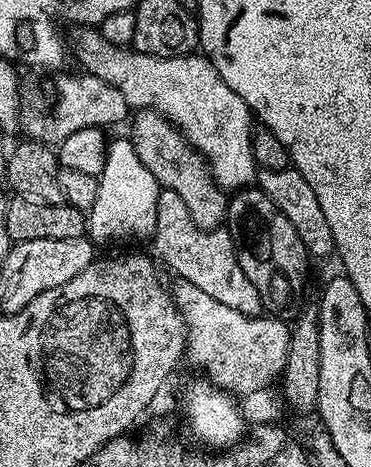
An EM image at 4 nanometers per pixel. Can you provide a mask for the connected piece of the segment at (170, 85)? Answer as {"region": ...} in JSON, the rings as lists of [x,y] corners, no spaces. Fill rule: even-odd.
{"region":[[[87,26],[75,36],[75,56],[83,63],[82,71],[88,76],[96,76],[109,86],[121,90],[128,109],[138,110],[152,108],[160,112],[179,133],[192,144],[207,160],[213,178],[224,190],[238,190],[254,185],[257,180],[257,165],[253,156],[253,114],[241,98],[241,94],[233,94],[229,86],[225,86],[225,78],[217,74],[210,58],[202,54],[190,56],[150,56],[144,52],[136,52],[134,47],[119,48],[111,44],[94,27]]]}

